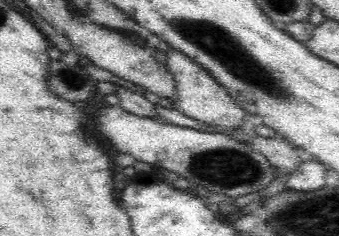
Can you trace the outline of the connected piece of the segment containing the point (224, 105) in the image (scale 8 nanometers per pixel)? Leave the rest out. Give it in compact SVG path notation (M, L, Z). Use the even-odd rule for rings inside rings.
M171 48L168 52L166 67L175 77L177 92L173 98L172 105L183 114L195 118L201 122L206 122L212 126L221 126L231 130L243 124L243 117L247 114L244 108L235 102L229 91L213 75L209 74L197 61L190 59L180 50Z

